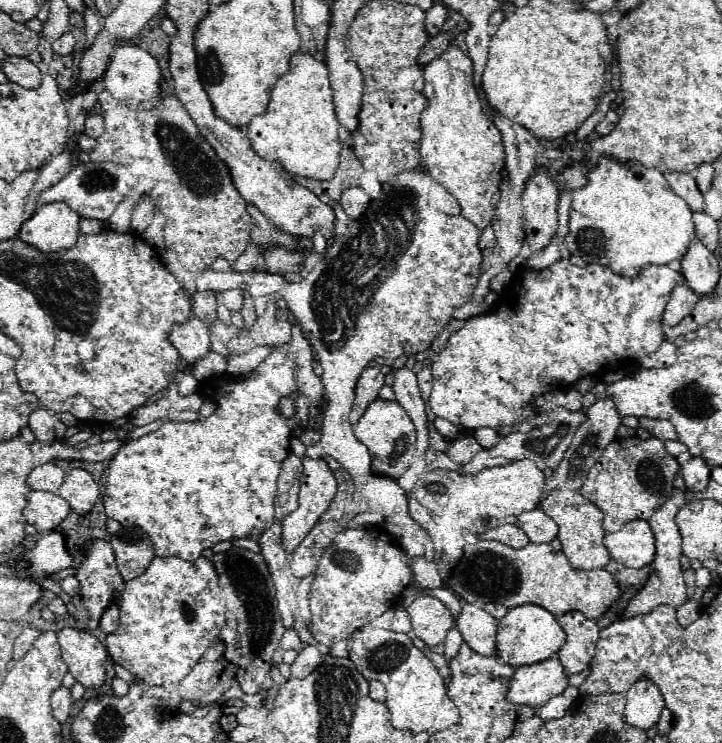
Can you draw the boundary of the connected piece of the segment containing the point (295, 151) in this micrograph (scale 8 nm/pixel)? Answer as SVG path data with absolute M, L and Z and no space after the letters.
M296 52L290 58L288 72L274 84L266 112L254 116L248 124L248 138L256 154L264 160L280 162L290 174L330 180L340 164L342 152L338 128L326 64L310 52Z

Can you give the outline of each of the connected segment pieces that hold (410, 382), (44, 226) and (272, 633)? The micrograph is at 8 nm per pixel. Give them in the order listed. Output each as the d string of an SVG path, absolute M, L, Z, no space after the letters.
M406 366L394 372L392 390L396 394L396 402L406 410L410 420L416 426L416 450L422 456L428 446L428 430L426 430L426 400L420 396L416 374L410 372Z
M64 202L40 204L36 214L20 228L20 238L42 252L72 248L80 234L80 214Z
M232 548L230 552L212 554L212 562L220 576L222 600L226 606L226 626L220 630L220 640L224 642L224 656L228 662L236 664L236 680L242 692L256 694L268 690L272 680L268 678L270 656L278 648L286 628L280 622L280 614L274 600L274 584L262 554L242 548Z

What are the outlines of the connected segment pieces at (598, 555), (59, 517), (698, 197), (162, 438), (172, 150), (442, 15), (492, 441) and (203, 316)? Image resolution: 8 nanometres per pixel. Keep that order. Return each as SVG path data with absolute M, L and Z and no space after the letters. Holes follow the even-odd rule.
M552 490L544 500L542 500L542 510L546 516L550 516L558 524L558 540L562 544L564 554L568 556L570 564L574 568L590 570L590 568L602 568L608 564L610 554L604 546L604 528L602 528L602 512L596 504L586 500L580 492L576 490Z
M34 490L24 508L24 518L28 524L34 524L38 530L54 530L68 516L70 504L54 492Z
M668 172L664 174L672 192L678 194L680 198L686 200L686 204L692 208L692 210L702 210L704 208L704 196L702 192L696 188L696 182L694 182L694 176L690 172Z
M282 346L274 348L250 376L220 374L200 380L200 392L218 402L218 410L206 420L166 420L156 432L128 440L110 460L106 470L106 492L102 496L106 516L118 520L122 526L140 526L150 536L156 556L172 554L182 560L196 560L200 552L222 540L242 538L270 526L274 520L272 502L276 496L276 478L282 460L288 456L292 430L308 426L310 406L314 406L314 400L298 392L296 364L284 352ZM288 394L296 394L294 418L286 418L278 412L278 402Z
M94 84L98 92L98 104L106 122L106 132L98 138L98 146L92 152L78 153L79 162L116 162L126 166L138 180L134 190L128 192L128 196L116 206L114 214L108 218L108 228L116 232L130 232L130 216L134 210L134 204L140 196L150 196L154 206L164 214L166 228L164 228L164 242L166 248L174 250L178 254L178 260L184 264L184 268L192 272L202 272L208 268L216 258L224 256L228 262L234 262L248 246L250 242L250 228L252 218L246 212L246 200L238 194L238 190L232 184L228 166L218 158L216 150L202 138L200 130L196 128L194 120L182 106L156 106L152 110L138 110L130 108L128 104L116 100L108 92L104 92L102 84Z
M436 2L436 4L426 12L426 32L428 32L428 36L440 34L442 24L446 22L446 16L448 16L448 12L446 12L446 8L444 8L440 2Z
M478 428L478 430L474 432L474 438L476 438L484 448L492 448L492 446L496 446L496 442L500 440L500 436L498 436L498 432L496 432L494 428Z
M196 292L192 296L192 308L194 308L194 314L200 320L204 320L208 326L218 322L218 318L216 318L216 294L214 292Z

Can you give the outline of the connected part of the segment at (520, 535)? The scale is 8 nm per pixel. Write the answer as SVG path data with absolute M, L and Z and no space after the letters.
M502 524L498 528L492 528L486 534L482 534L482 538L484 540L498 540L498 542L512 546L512 548L522 548L530 542L528 536L522 532L522 528L518 528L514 524Z

